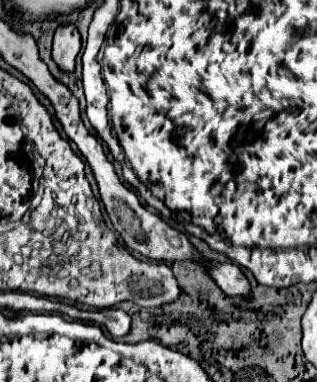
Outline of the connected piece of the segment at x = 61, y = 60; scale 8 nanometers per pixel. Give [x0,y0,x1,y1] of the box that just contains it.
[52,25,80,71]

